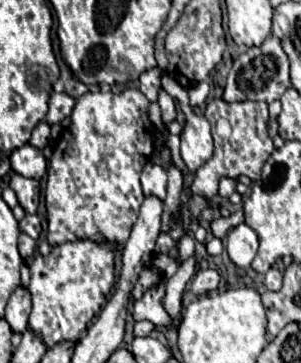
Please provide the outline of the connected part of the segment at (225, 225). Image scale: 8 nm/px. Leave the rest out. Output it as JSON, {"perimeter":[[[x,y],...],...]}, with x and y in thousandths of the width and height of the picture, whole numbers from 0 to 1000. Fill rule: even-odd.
{"perimeter":[[[804,576],[767,590],[757,601],[728,598],[698,614],[708,647],[721,656],[741,656],[757,636],[787,617],[811,612],[814,595]],[[791,601],[791,603],[787,603]]]}

